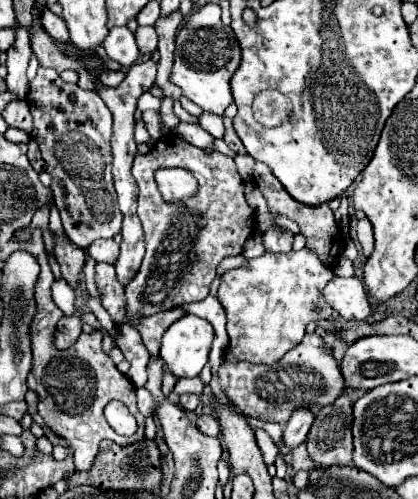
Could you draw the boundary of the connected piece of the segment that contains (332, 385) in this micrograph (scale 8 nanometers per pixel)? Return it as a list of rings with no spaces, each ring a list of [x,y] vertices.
[[[311,332],[305,334],[305,338],[273,366],[251,362],[223,362],[217,370],[219,386],[243,414],[261,420],[285,424],[297,406],[313,406],[317,412],[323,408],[317,402],[333,402],[345,386],[335,358],[323,350],[323,344],[323,338]]]

